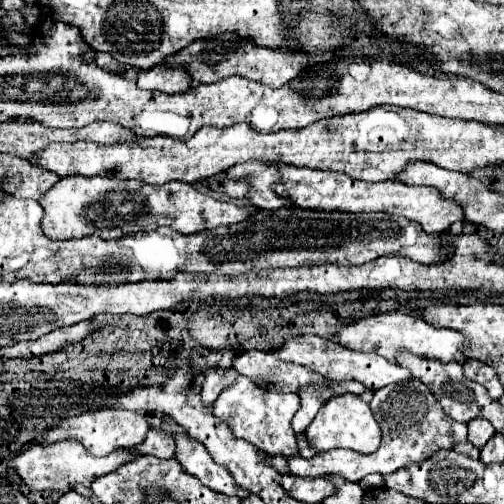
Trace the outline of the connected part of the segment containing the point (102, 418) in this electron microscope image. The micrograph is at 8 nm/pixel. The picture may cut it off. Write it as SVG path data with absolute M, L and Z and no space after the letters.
M100 409L100 411L86 411L82 415L76 417L68 417L68 421L62 421L60 425L56 425L56 429L48 429L48 433L44 433L44 437L40 437L40 445L52 445L60 439L74 439L78 443L82 443L92 455L96 457L104 457L116 449L124 449L124 447L136 447L144 441L146 433L148 433L148 423L146 419L142 419L140 413L136 411L124 411L124 409Z

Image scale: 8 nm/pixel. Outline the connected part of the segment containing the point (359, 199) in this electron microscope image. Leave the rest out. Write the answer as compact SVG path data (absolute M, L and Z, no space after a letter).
M276 163L280 169L280 181L276 183L276 193L280 197L288 197L294 207L312 209L312 211L342 211L342 213L390 213L402 215L422 225L422 229L430 235L442 233L450 229L454 223L464 221L464 213L460 205L446 201L440 193L432 187L412 187L398 181L380 181L380 183L366 183L346 177L344 173L334 171L314 171L306 167L292 167L284 163Z

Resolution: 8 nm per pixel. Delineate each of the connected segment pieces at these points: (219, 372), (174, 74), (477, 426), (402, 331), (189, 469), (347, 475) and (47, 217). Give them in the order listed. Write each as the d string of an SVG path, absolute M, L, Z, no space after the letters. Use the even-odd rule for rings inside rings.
M210 369L206 373L206 381L202 387L202 403L204 405L212 405L212 401L216 401L216 397L220 395L220 391L224 391L228 385L232 385L232 381L236 381L238 371L236 369Z
M158 67L150 71L140 71L136 83L140 89L154 89L162 93L182 93L190 89L192 79L182 67L170 67L170 69Z
M472 419L468 423L468 441L478 449L482 449L492 439L494 433L496 431L492 429L492 423L486 419Z
M382 313L382 315L358 319L356 323L342 327L336 333L336 341L352 351L364 351L364 353L374 351L388 361L396 361L398 351L410 351L414 355L438 359L438 361L458 361L458 363L468 361L466 353L462 351L462 341L464 341L462 333L458 333L454 329L434 327L420 317L404 315L404 313Z
M174 433L172 437L176 441L174 459L182 465L182 469L186 473L200 479L200 483L204 487L224 493L224 495L236 495L240 499L250 495L246 489L242 489L234 483L232 475L228 473L228 469L224 469L224 465L218 465L212 461L212 457L204 449L204 445L198 445L196 439L182 435L182 433Z
M408 379L394 385L380 387L374 391L370 401L370 409L380 423L382 443L370 455L360 455L348 449L332 449L326 453L318 453L312 459L302 459L298 455L288 459L292 475L300 477L322 477L322 475L340 475L348 481L360 481L370 473L394 473L396 469L424 461L434 455L438 449L452 449L456 443L466 441L466 423L452 421L448 417L436 397L432 397L430 389L420 379Z
M64 177L38 201L44 209L42 233L52 239L102 237L120 239L136 231L150 231L160 225L174 227L180 233L196 233L220 225L234 225L248 219L256 209L238 207L234 203L216 201L198 193L190 183L170 181L164 185L148 185L144 181L124 181L116 177Z

